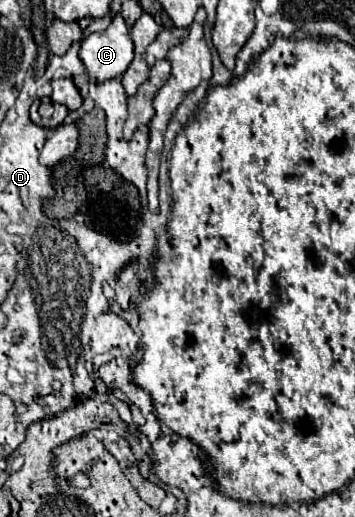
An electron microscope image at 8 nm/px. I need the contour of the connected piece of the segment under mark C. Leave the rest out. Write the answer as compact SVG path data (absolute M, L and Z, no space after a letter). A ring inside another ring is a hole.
M115 16L107 30L95 32L95 34L87 36L81 42L79 58L85 64L89 82L107 82L107 78L119 78L119 76L123 76L123 72L127 70L127 66L133 60L133 42L129 38L129 30L127 30L127 24L123 22L123 18Z

